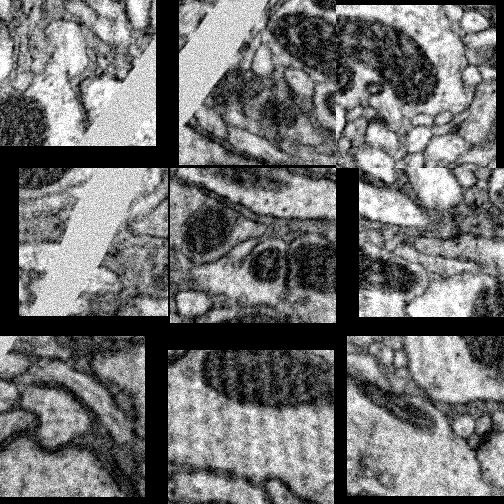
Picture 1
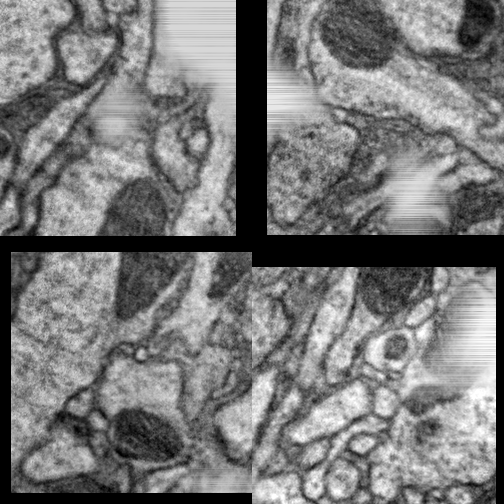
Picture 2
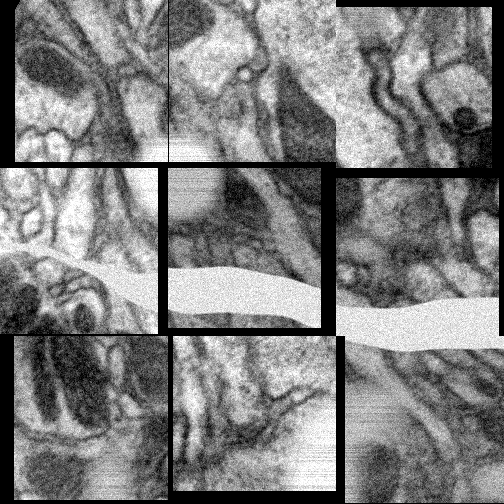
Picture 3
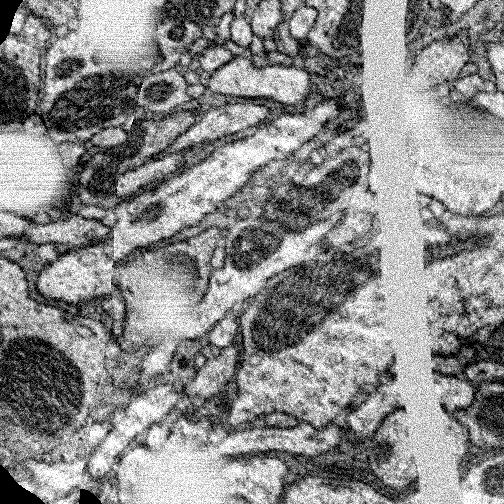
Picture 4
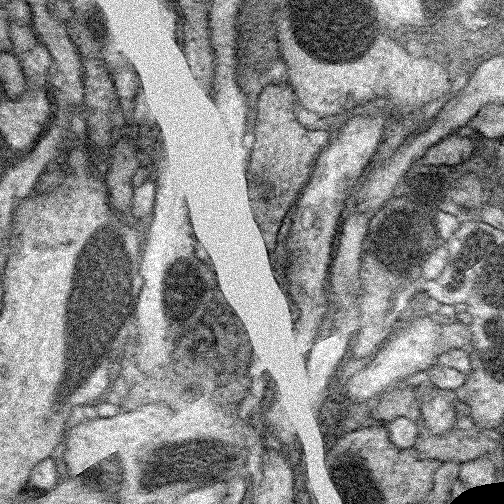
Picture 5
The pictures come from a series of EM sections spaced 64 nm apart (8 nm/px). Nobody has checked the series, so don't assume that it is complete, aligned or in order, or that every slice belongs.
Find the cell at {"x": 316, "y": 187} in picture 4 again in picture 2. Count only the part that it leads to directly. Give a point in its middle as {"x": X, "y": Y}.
{"x": 205, "y": 372}

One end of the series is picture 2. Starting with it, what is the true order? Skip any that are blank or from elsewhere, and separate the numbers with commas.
2, 3, 5, 4, 1

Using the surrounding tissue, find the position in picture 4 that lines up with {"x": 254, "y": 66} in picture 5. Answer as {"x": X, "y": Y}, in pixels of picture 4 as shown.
{"x": 121, "y": 373}

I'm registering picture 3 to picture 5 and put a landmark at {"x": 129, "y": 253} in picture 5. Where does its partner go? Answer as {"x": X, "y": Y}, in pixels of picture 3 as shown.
{"x": 309, "y": 206}

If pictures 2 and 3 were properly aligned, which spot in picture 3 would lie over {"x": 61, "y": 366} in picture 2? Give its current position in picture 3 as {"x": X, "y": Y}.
{"x": 286, "y": 6}

